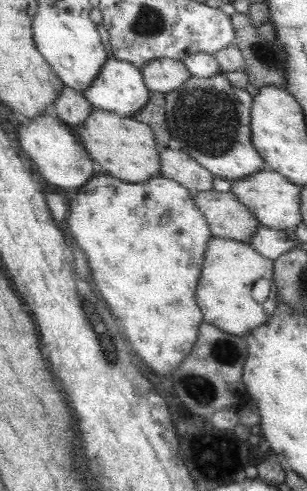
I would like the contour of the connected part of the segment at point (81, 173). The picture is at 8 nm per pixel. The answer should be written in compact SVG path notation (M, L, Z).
M39 115L36 118L29 119L27 124L16 124L16 131L18 131L18 135L20 135L22 149L28 153L28 157L32 159L32 163L40 169L40 173L42 173L50 183L54 183L54 185L58 185L58 187L82 189L85 183L89 182L90 178L93 178L94 169L98 169L98 172L100 172L93 160L93 156L91 156L89 151L83 146L74 129L58 116Z

